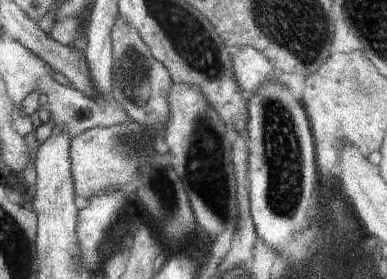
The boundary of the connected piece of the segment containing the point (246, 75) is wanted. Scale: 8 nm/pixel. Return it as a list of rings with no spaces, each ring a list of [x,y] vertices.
[[[244,46],[231,53],[231,64],[237,85],[245,95],[252,95],[268,80],[279,79],[273,65],[257,49]]]

